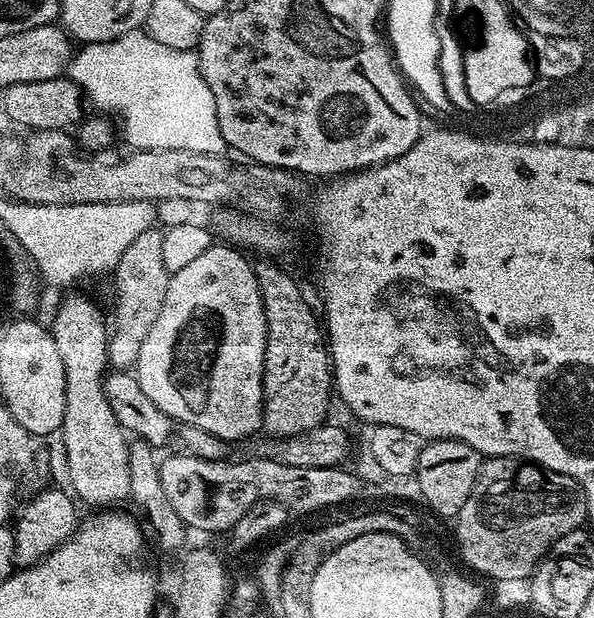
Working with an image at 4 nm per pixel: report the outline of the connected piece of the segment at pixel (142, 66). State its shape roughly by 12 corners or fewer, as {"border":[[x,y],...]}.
{"border":[[145,30],[84,44],[69,78],[132,149],[225,145],[198,51]]}

